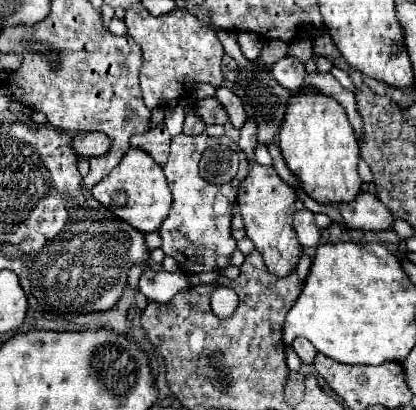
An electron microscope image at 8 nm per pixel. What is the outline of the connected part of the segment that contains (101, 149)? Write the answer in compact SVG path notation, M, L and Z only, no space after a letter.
M89 132L73 138L73 148L79 156L91 158L91 156L103 156L111 148L111 140L101 132Z

